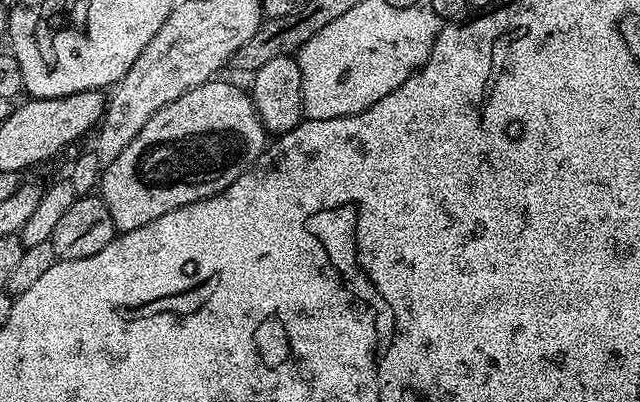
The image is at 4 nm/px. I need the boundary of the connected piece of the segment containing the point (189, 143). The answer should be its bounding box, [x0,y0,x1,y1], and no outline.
[100,79,268,233]

